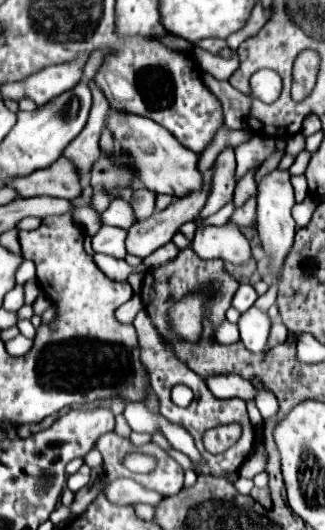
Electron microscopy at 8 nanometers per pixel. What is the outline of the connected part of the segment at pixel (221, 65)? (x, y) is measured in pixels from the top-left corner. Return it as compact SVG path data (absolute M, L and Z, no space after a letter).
M196 47L194 57L196 57L198 65L202 67L202 71L208 71L216 79L228 79L232 75L232 71L236 71L240 67L236 53L226 59L226 57L218 57L218 55L212 55L212 53Z

